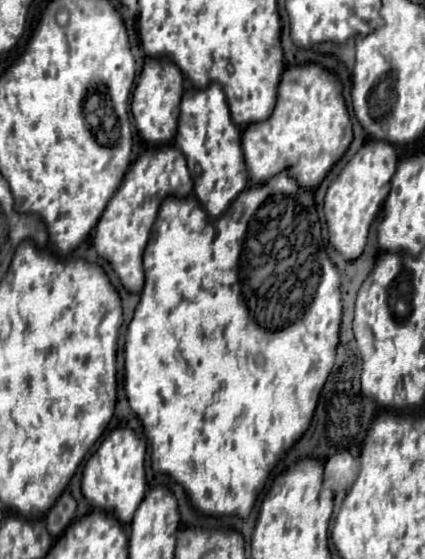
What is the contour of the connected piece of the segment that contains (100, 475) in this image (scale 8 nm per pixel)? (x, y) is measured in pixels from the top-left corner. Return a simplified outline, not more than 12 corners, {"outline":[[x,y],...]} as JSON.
{"outline":[[106,435],[82,473],[96,509],[130,523],[146,493],[146,445]]}

